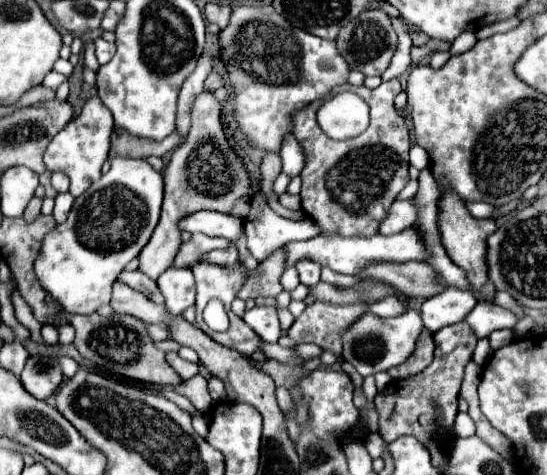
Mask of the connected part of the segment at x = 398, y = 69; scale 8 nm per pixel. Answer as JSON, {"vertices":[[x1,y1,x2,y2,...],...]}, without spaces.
{"vertices":[[391,18,391,24,398,32,400,38,400,46,398,46,398,54,394,54,390,68,382,74,382,80,392,80,398,78,400,74,404,74,410,68,410,48,412,48,412,38,408,32,408,26,404,24,402,18]]}

